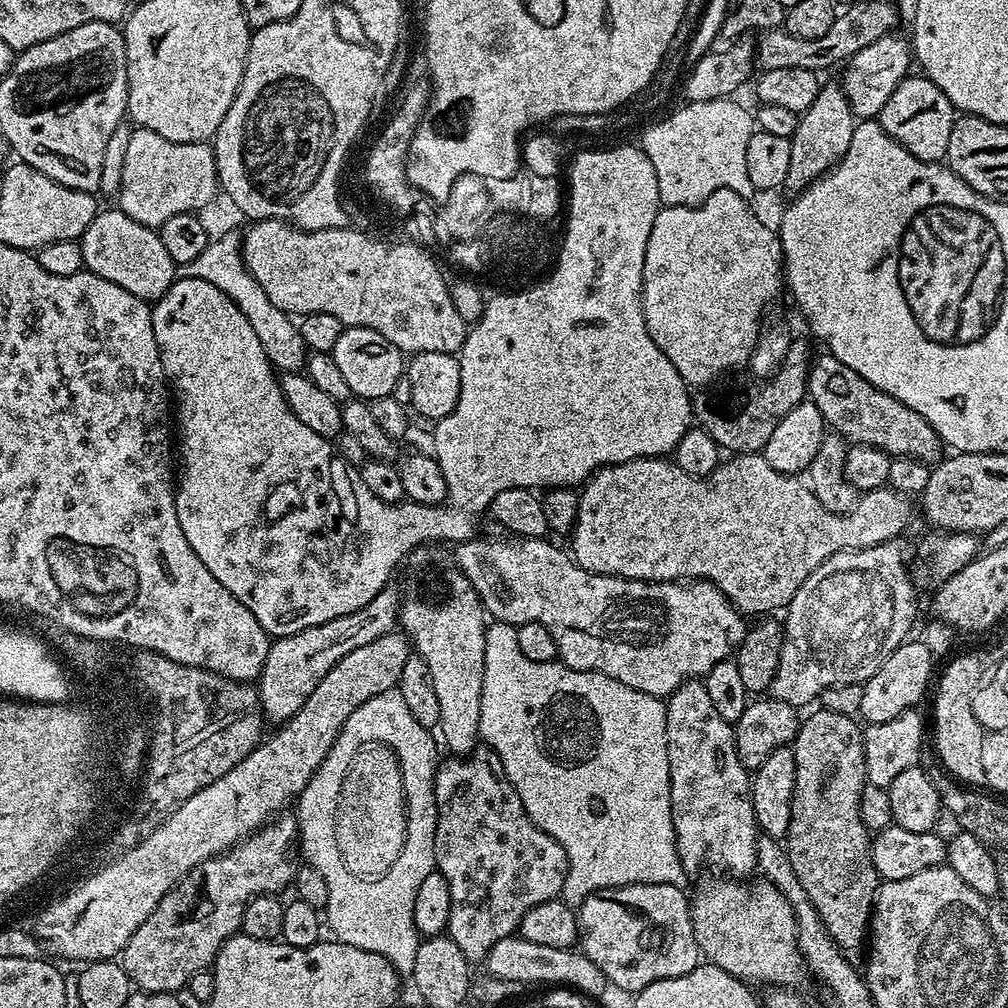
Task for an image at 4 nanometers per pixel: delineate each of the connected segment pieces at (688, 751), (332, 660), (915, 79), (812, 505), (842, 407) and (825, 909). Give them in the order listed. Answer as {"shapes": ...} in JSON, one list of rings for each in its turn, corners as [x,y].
{"shapes":[[[[703,679],[688,680],[678,690],[674,690],[671,696],[666,700],[666,742],[668,743],[668,769],[671,778],[671,820],[674,822],[676,834],[676,849],[680,864],[683,866],[685,873],[692,874],[706,866],[718,866],[728,870],[734,876],[746,876],[746,873],[754,872],[757,862],[757,836],[760,831],[754,818],[753,802],[751,795],[751,779],[749,769],[744,767],[744,763],[738,758],[736,749],[736,734],[733,725],[726,723],[716,711],[714,705],[710,703],[710,698],[706,694],[706,686]]],[[[385,586],[377,596],[370,598],[370,602],[366,602],[366,606],[362,606],[362,610],[354,610],[354,614],[346,614],[342,618],[334,618],[318,626],[310,626],[289,636],[275,637],[268,645],[266,662],[258,677],[259,706],[263,719],[268,722],[283,722],[298,714],[306,698],[314,694],[314,686],[318,686],[318,682],[322,682],[322,678],[326,678],[326,674],[330,674],[330,670],[334,670],[334,666],[342,662],[342,658],[346,658],[350,650],[358,650],[358,646],[366,646],[366,642],[374,642],[374,638],[382,638],[397,627],[401,603],[401,593],[397,589],[395,592],[392,586]]],[[[909,74],[900,83],[898,90],[886,98],[886,106],[882,106],[878,119],[889,138],[910,150],[914,158],[940,162],[947,157],[950,130],[954,130],[957,115],[950,98],[946,98],[946,94],[942,94],[942,90],[938,90],[932,80],[923,74]]],[[[736,454],[733,455],[730,459],[733,460],[725,459],[723,463],[721,463],[720,467],[715,468],[713,472],[708,476],[691,476],[690,474],[686,474],[686,470],[679,468],[679,466],[676,465],[676,463],[674,463],[671,459],[657,458],[655,456],[641,456],[640,459],[631,460],[625,464],[610,464],[599,468],[597,472],[593,472],[592,475],[584,481],[582,487],[578,492],[579,500],[577,502],[576,523],[573,525],[570,531],[570,538],[572,538],[572,548],[570,547],[571,559],[575,560],[577,566],[580,568],[585,568],[588,572],[593,572],[599,576],[621,576],[627,580],[674,580],[677,582],[687,582],[690,580],[708,580],[711,582],[711,584],[713,584],[715,588],[720,588],[724,597],[726,597],[727,600],[730,601],[730,603],[732,603],[733,606],[739,610],[739,612],[741,612],[741,614],[749,614],[748,612],[760,612],[756,614],[772,614],[775,613],[772,612],[775,610],[775,608],[780,608],[780,610],[787,609],[788,604],[794,598],[794,594],[798,590],[798,586],[802,586],[802,582],[806,582],[806,578],[810,578],[810,574],[814,574],[814,570],[818,570],[818,566],[822,566],[822,562],[829,560],[835,552],[846,552],[850,548],[869,548],[870,546],[876,546],[878,544],[886,544],[895,541],[897,539],[896,535],[898,535],[899,532],[907,526],[908,519],[910,519],[912,516],[912,508],[910,505],[908,505],[911,504],[909,497],[904,496],[902,493],[896,492],[893,490],[893,488],[889,488],[887,486],[883,488],[875,488],[874,490],[863,493],[863,495],[857,499],[856,504],[847,514],[843,512],[831,512],[830,510],[826,510],[826,506],[822,506],[822,503],[818,500],[818,498],[815,497],[815,494],[803,479],[797,478],[796,476],[787,476],[778,470],[774,470],[774,466],[770,466],[770,462],[766,462],[766,458],[763,456],[763,454]]],[[[831,354],[817,355],[811,361],[808,370],[807,399],[822,414],[825,425],[832,428],[837,437],[843,437],[849,445],[865,444],[878,448],[895,458],[909,456],[915,460],[936,462],[941,459],[942,441],[940,435],[910,406],[898,402],[898,398],[890,398],[882,390],[878,390],[866,378],[854,374],[850,366],[838,362]]],[[[816,710],[801,723],[791,745],[796,773],[786,837],[790,866],[802,882],[802,890],[810,894],[830,938],[853,962],[865,951],[872,904],[882,883],[872,861],[870,833],[860,817],[866,762],[864,734],[856,722],[846,714]]]]}

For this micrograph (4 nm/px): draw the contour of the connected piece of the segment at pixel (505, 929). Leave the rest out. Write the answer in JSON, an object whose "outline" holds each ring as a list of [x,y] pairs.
{"outline":[[[487,746],[477,747],[476,751],[466,756],[452,756],[448,760],[441,759],[436,765],[436,777],[434,778],[434,794],[437,796],[437,834],[434,837],[434,854],[436,855],[435,871],[446,878],[450,886],[450,922],[446,935],[453,940],[455,946],[462,950],[469,962],[483,961],[494,942],[502,942],[502,938],[513,935],[519,929],[520,919],[534,906],[538,906],[547,900],[557,899],[563,893],[566,874],[568,873],[568,859],[566,850],[550,838],[538,825],[532,821],[530,814],[526,814],[526,806],[522,806],[522,798],[518,798],[518,790],[494,767],[499,765],[500,759],[494,750]]]}

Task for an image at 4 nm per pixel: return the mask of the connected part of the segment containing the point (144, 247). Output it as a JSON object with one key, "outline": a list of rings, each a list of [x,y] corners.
{"outline":[[[112,206],[109,212],[97,211],[96,217],[92,219],[78,243],[82,250],[84,268],[87,271],[98,274],[98,278],[106,278],[106,282],[114,282],[114,286],[122,286],[122,290],[130,290],[130,294],[143,300],[149,302],[159,300],[166,294],[172,281],[177,279],[178,266],[170,258],[170,254],[166,254],[166,246],[162,246],[159,235],[145,224],[134,222],[134,218],[120,211],[119,207]]]}

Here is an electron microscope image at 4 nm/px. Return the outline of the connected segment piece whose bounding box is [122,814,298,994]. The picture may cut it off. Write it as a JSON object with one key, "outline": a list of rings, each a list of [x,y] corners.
{"outline":[[[280,814],[264,827],[241,840],[227,852],[210,858],[187,872],[154,906],[150,918],[134,930],[122,953],[122,963],[133,985],[142,992],[179,993],[194,974],[211,969],[220,948],[240,932],[242,914],[255,896],[274,896],[293,883],[298,867],[298,820],[295,815]]]}

